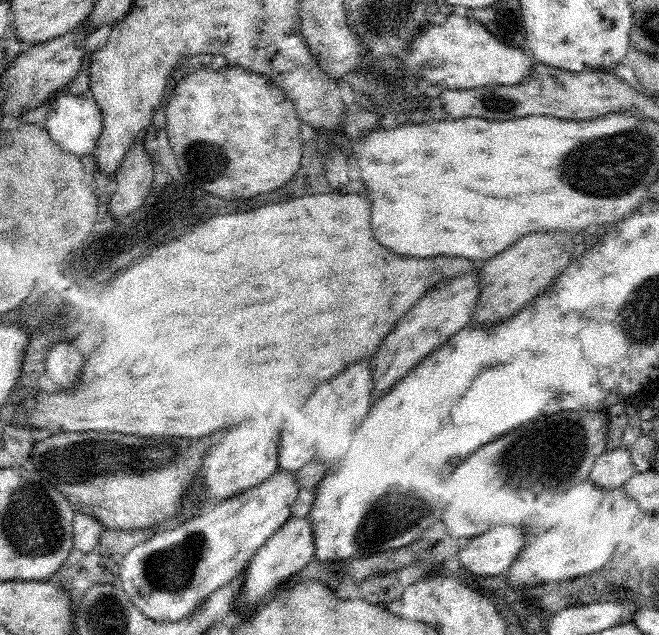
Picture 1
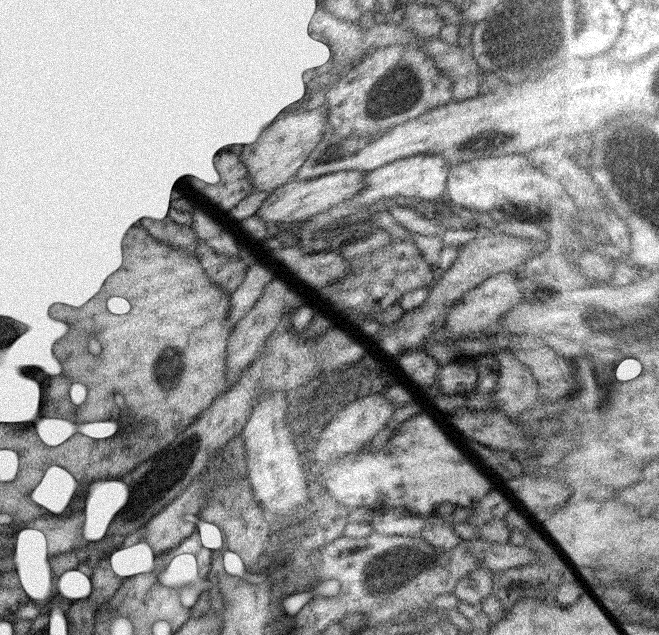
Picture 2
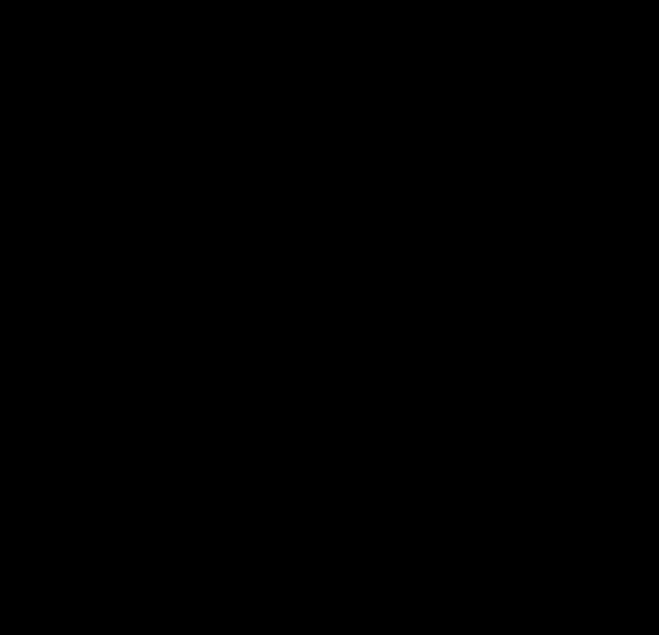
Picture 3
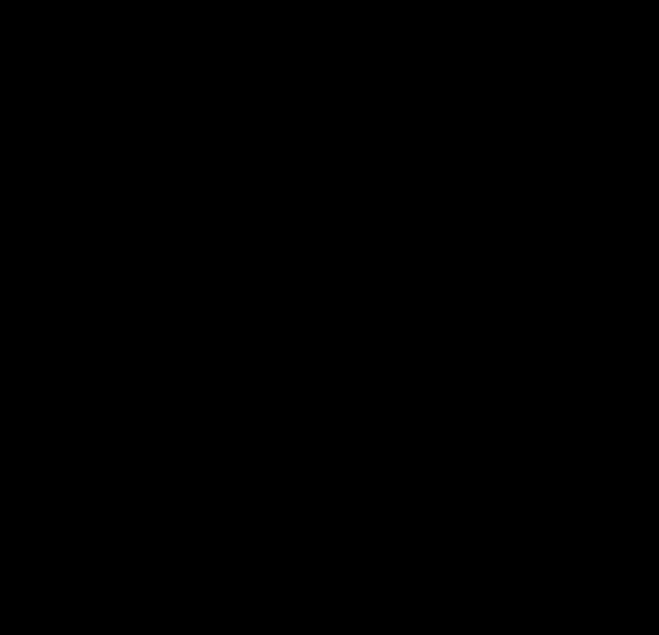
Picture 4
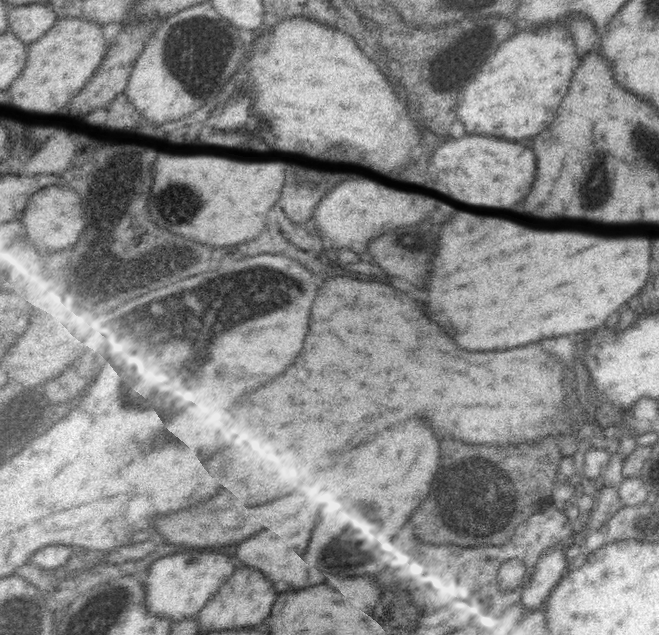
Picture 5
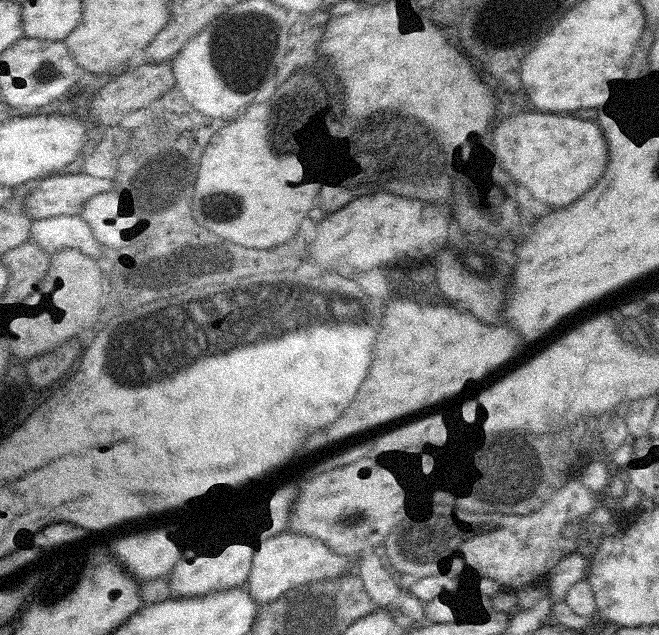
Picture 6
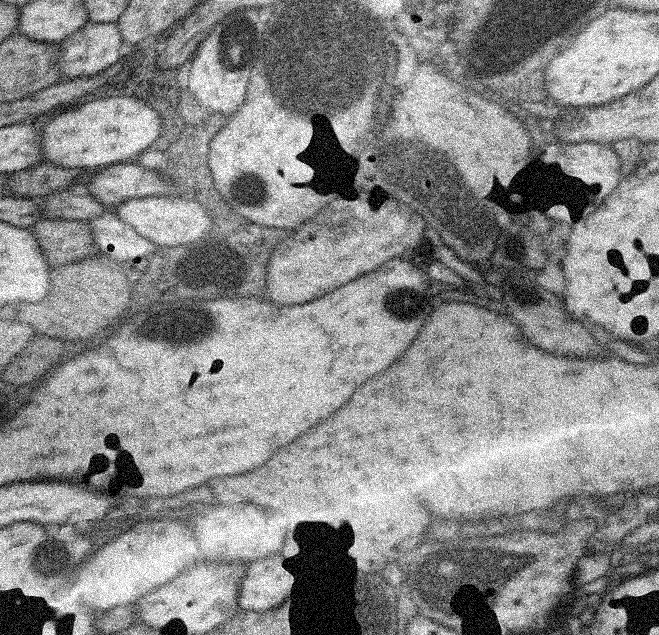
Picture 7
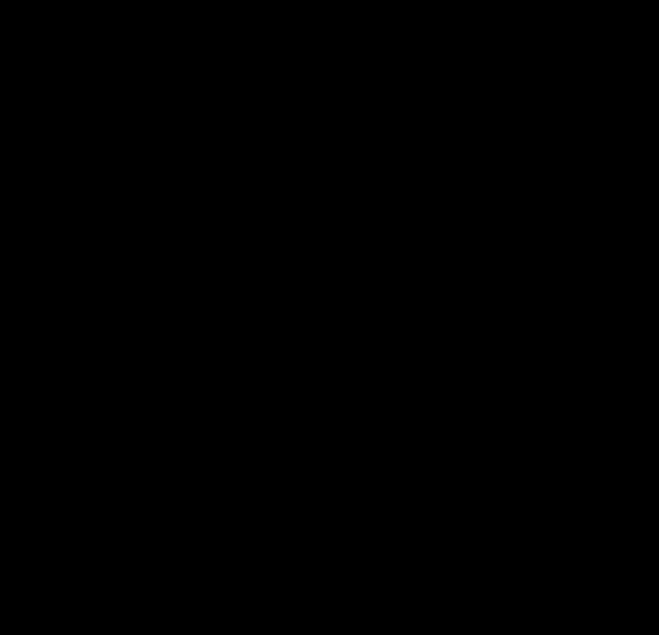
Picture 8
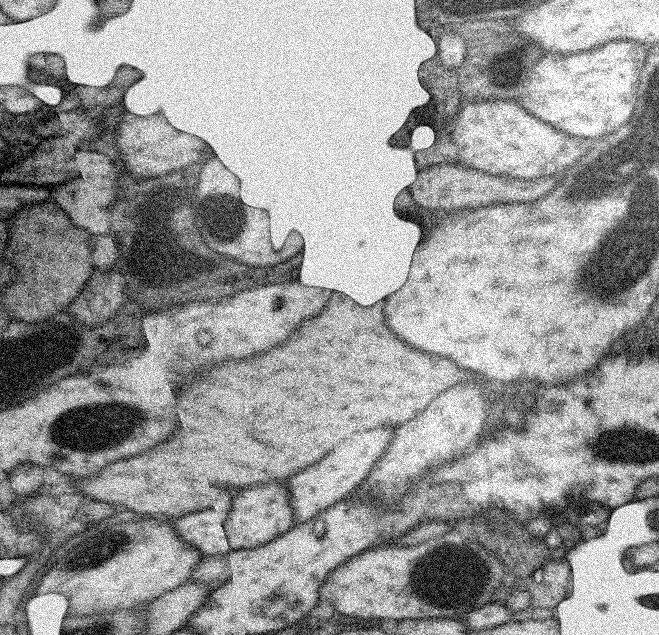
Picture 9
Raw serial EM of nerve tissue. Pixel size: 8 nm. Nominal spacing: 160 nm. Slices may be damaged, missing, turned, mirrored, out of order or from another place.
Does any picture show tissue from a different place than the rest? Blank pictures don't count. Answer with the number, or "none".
2

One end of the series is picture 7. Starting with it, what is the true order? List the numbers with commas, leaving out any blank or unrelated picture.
7, 6, 5, 9, 1

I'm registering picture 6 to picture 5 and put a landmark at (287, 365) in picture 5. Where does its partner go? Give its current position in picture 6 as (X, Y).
(330, 396)

